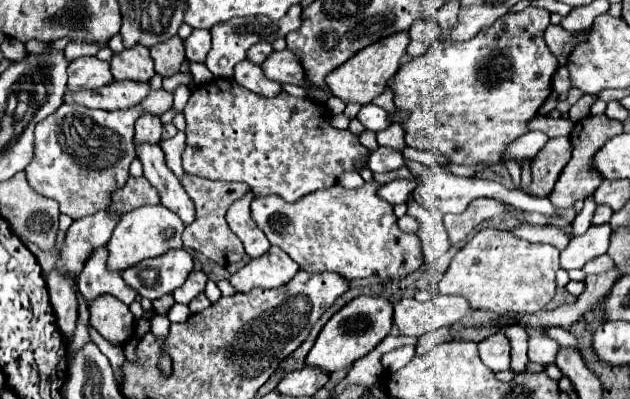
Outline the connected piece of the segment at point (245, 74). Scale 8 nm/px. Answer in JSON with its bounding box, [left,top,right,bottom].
[234,60,282,96]

